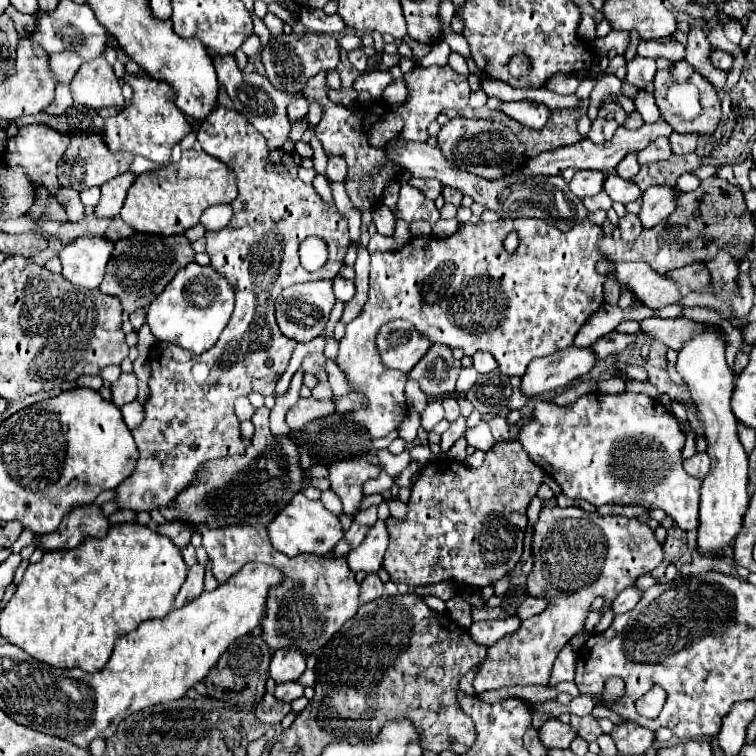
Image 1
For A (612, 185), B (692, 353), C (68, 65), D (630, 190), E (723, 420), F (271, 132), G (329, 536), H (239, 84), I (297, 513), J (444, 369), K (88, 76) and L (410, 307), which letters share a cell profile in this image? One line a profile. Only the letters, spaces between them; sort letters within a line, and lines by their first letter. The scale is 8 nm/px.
A D
B E
C
F H
G I
J
K
L

